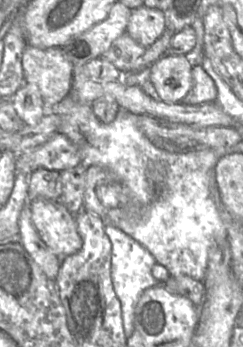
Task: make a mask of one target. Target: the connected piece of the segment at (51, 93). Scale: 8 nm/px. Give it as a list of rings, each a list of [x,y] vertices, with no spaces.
[[[26,44],[21,63],[25,82],[38,87],[46,106],[69,95],[73,65],[60,48],[40,49]]]

